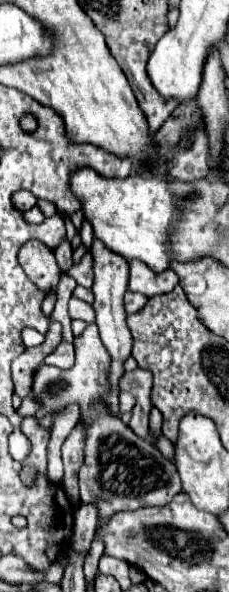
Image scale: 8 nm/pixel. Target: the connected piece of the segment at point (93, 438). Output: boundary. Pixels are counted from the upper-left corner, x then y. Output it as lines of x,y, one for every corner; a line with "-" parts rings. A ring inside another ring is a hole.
93,322
93,324
87,324
85,332
79,338
75,338
75,364
73,364
73,368
59,370
57,366
41,364
41,368
37,368
33,374
33,386
31,386
33,400
37,404
41,404
41,410
49,412
51,416
69,408
71,404
79,406
79,412
81,412
79,414
79,426
83,426
83,430
85,430
85,462
79,468
81,502
97,504
99,524
105,522
105,518
109,518
109,514
115,514
119,510
137,510
137,508
145,508
145,506
165,506
173,500
173,496
177,496
181,492
181,482
177,478
177,468
173,466
173,462
169,458
165,458
155,444
133,434
133,430
117,414
113,414
109,410
109,406
105,404
103,396
111,392
109,362
111,362
109,352
99,338
97,324

